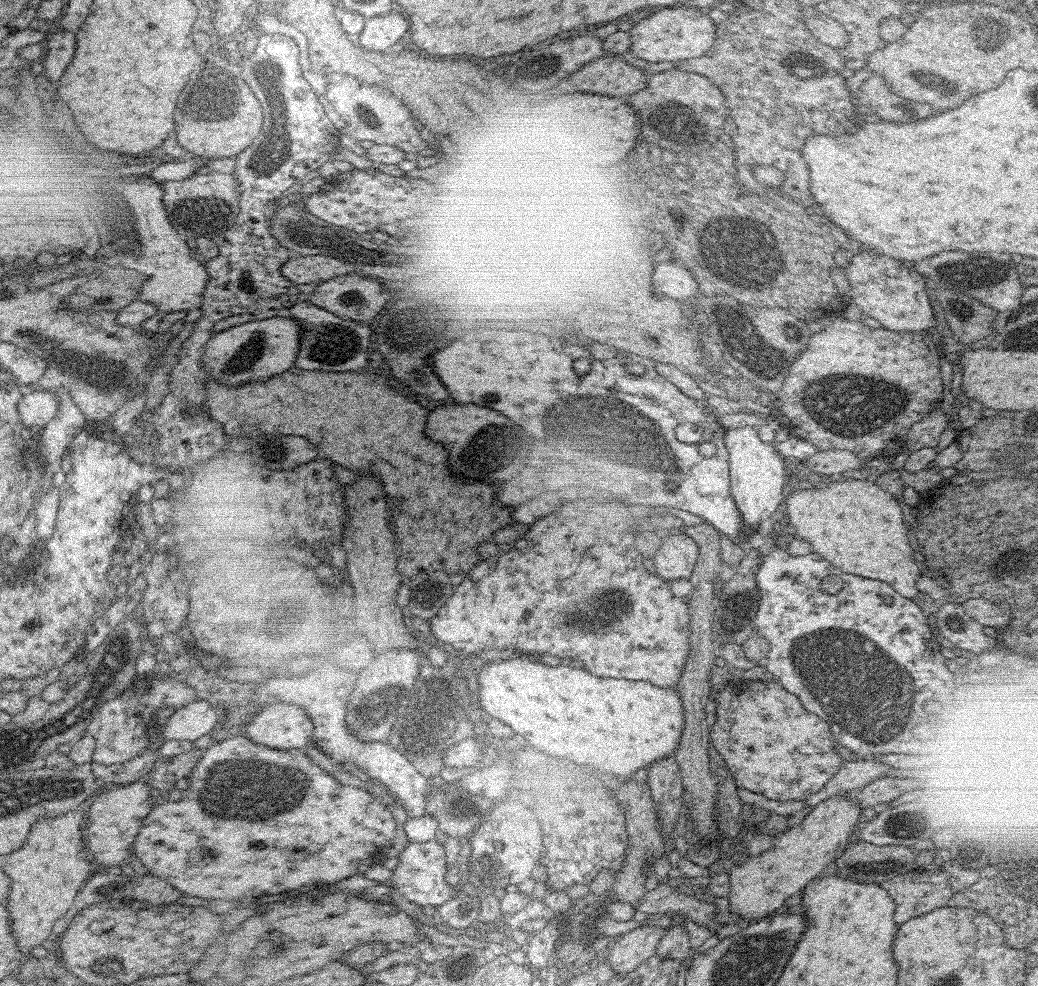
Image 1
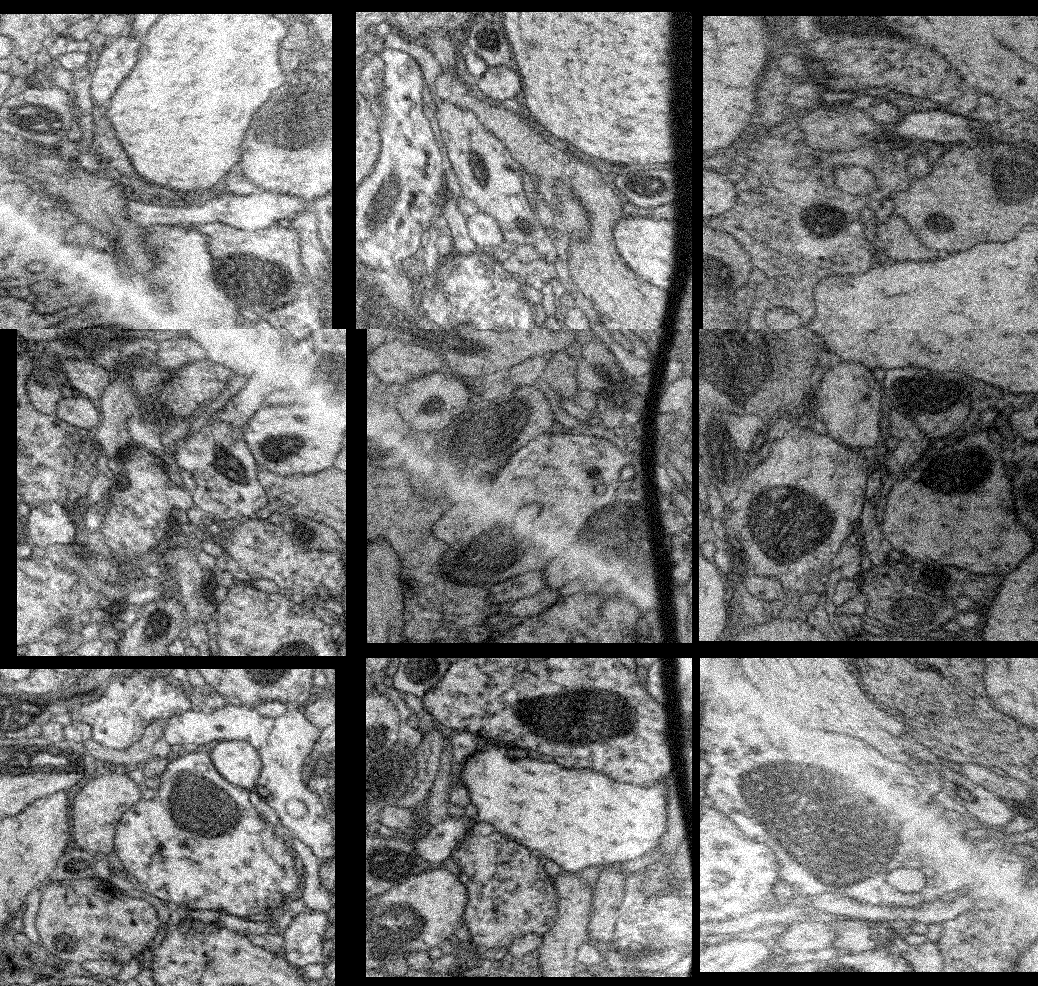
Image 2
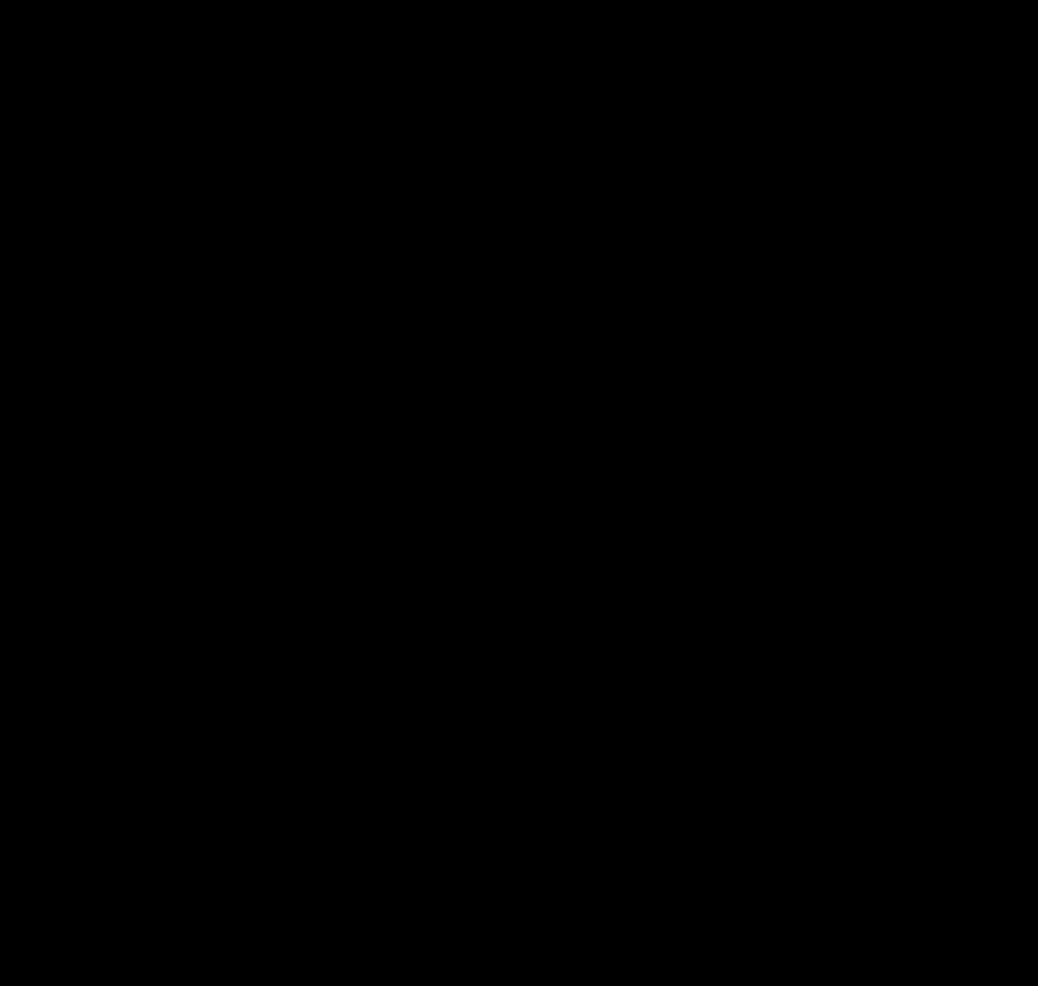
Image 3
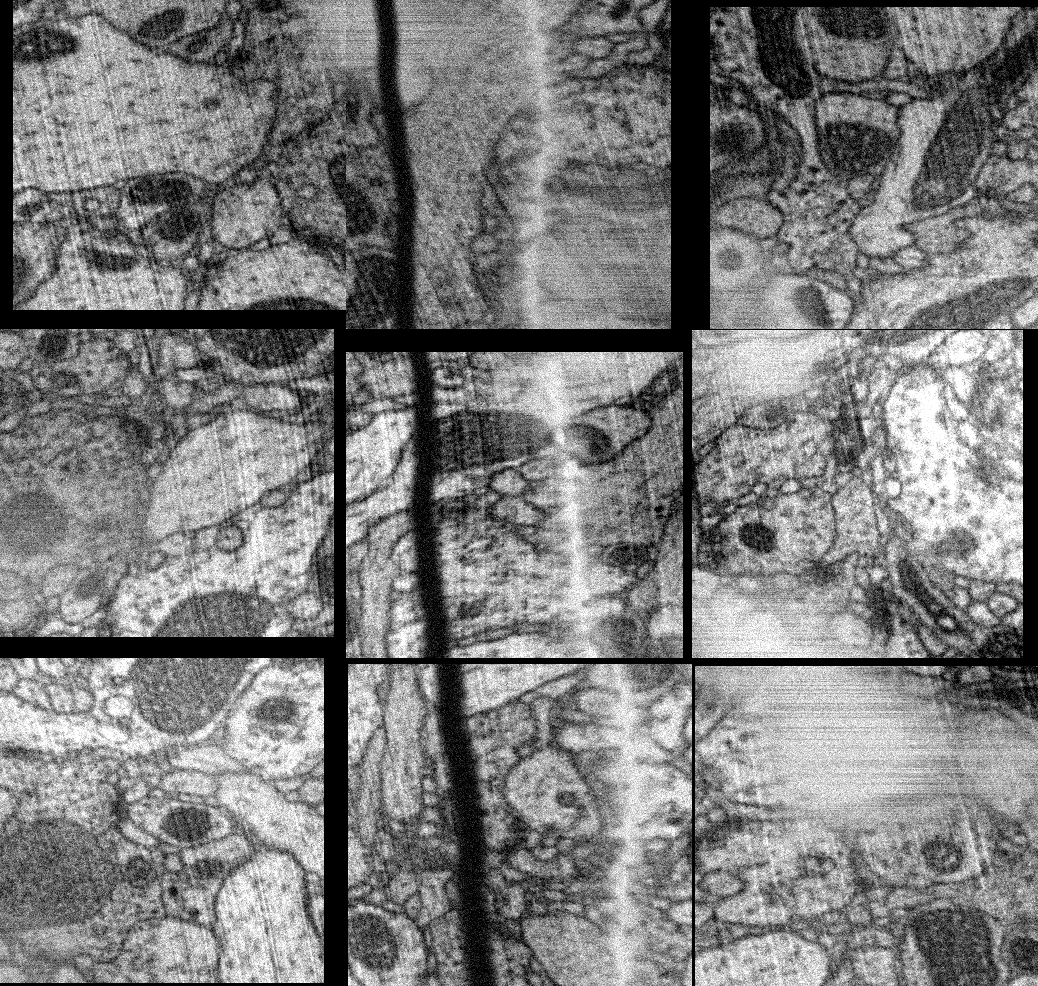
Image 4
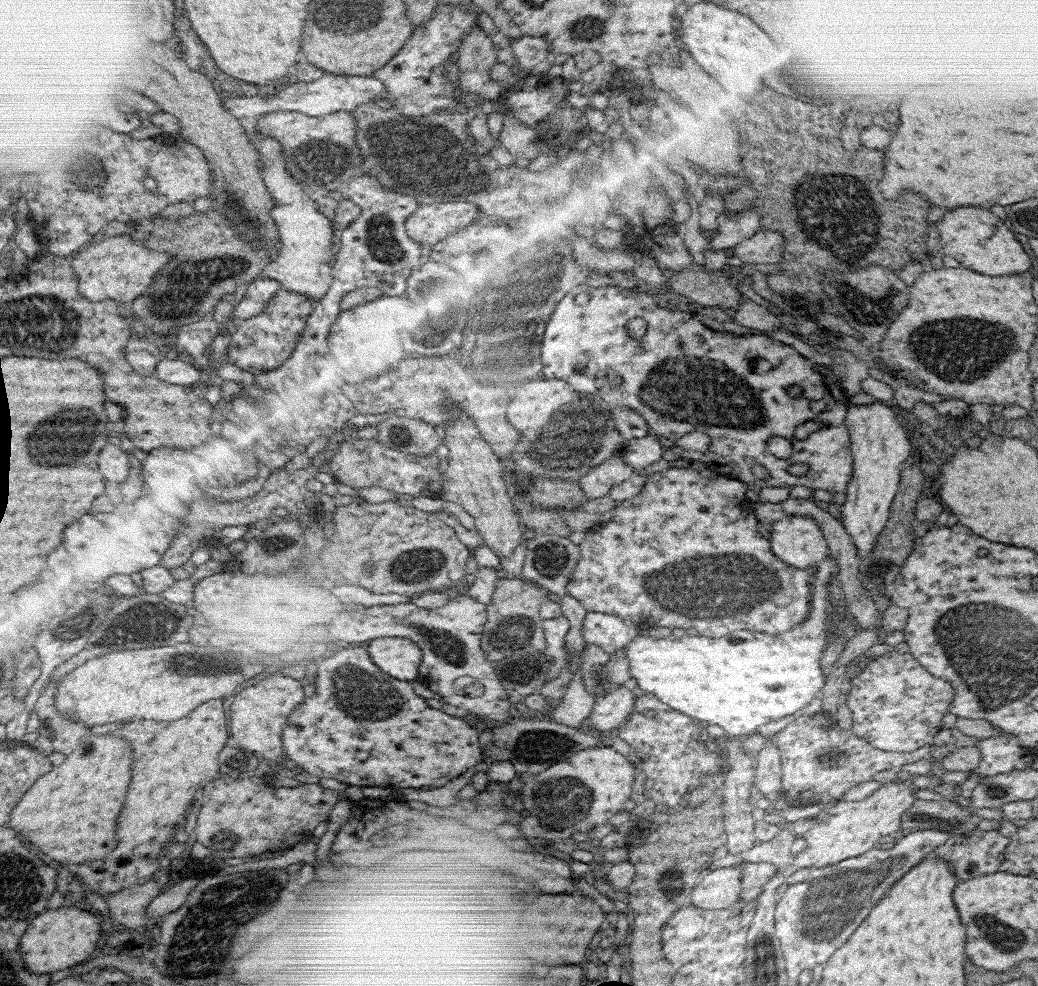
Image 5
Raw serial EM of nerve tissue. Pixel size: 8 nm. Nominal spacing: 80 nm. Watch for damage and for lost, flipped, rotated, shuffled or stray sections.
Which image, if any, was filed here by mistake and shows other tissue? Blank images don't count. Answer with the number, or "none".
none

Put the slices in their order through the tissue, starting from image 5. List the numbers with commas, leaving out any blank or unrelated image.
5, 2, 1, 4

